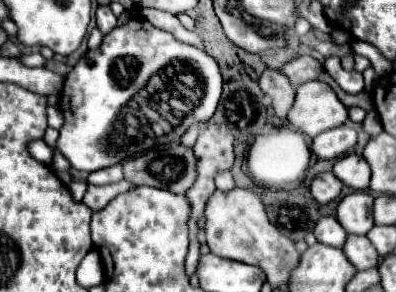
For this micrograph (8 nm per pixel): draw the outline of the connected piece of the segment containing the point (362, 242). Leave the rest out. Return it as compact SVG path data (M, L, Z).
M347 236L343 252L357 270L367 270L377 266L377 258L379 258L377 250L365 236Z

